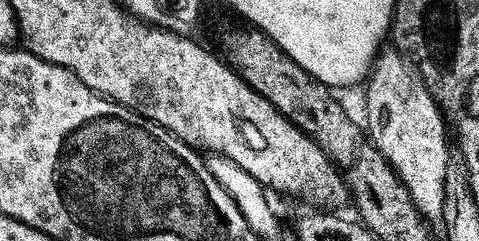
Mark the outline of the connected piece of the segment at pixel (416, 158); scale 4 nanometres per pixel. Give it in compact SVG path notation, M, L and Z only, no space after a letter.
M383 52L377 58L366 85L368 89L368 125L366 133L372 145L385 156L413 197L418 212L428 223L444 221L444 204L448 202L448 129L444 126L441 106L436 104L423 77L399 52Z

